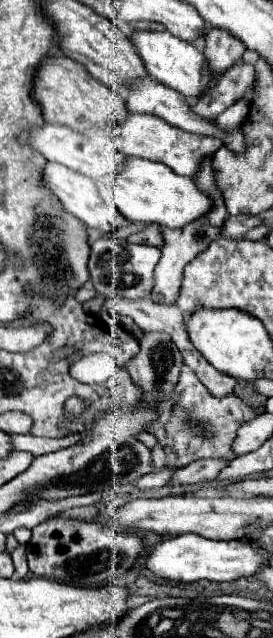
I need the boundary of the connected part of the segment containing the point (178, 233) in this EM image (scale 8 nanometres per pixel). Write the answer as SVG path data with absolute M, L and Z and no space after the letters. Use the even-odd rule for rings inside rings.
M204 160L204 168L200 168L200 176L196 176L196 184L200 184L200 188L204 188L204 192L212 192L212 196L216 196L216 208L212 212L208 212L208 216L200 216L200 220L194 220L192 224L186 224L184 228L162 228L162 226L158 226L162 236L164 236L162 258L156 266L154 290L152 290L152 300L158 304L176 302L178 292L180 292L180 280L182 280L184 266L188 262L192 262L198 252L208 248L208 244L220 236L220 228L222 228L224 218L226 218L226 206L224 206L224 200L220 196L220 190L216 188L216 174L212 172L212 160Z

